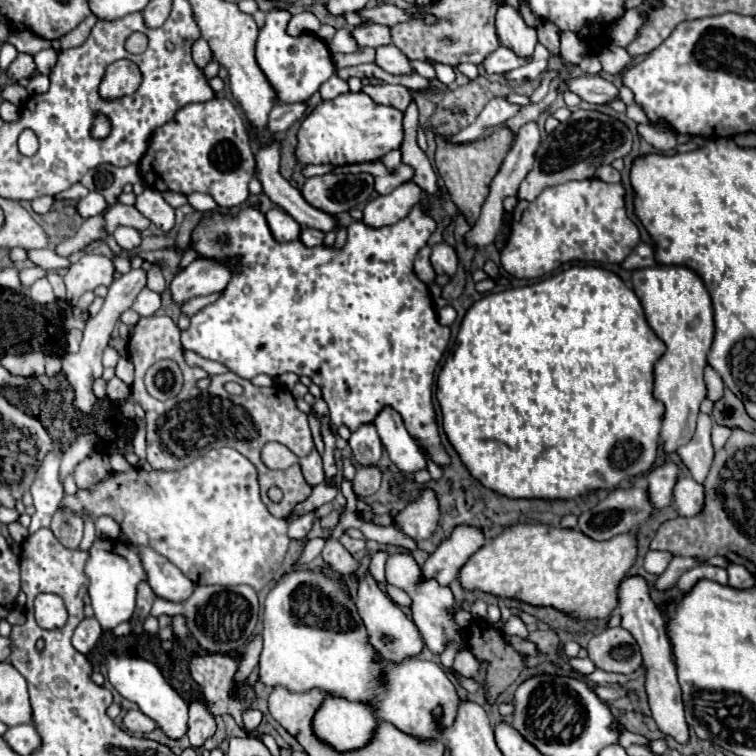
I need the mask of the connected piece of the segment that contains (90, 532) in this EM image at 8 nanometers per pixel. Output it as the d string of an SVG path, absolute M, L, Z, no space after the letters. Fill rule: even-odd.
M86 514L86 530L84 530L84 540L82 540L80 548L88 550L92 546L92 542L94 542L94 538L96 538L96 534L94 534L94 520Z

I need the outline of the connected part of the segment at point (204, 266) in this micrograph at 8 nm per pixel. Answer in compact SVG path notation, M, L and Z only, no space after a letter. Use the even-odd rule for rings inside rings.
M194 260L170 282L170 296L176 304L184 304L198 296L222 292L230 280L232 268L234 260L230 264L220 264L214 260Z

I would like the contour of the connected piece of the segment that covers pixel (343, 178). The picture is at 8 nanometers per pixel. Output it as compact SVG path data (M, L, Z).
M372 174L314 176L304 182L302 196L308 204L328 214L348 212L350 208L364 206L374 196L374 176Z

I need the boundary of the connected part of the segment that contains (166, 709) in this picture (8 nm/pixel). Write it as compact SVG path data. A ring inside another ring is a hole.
M108 656L108 680L112 686L128 700L136 702L140 710L150 716L162 732L172 738L180 740L188 734L188 704L184 698L166 682L162 672L148 660L140 658L120 658L120 656Z

